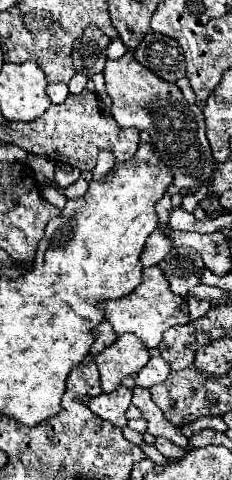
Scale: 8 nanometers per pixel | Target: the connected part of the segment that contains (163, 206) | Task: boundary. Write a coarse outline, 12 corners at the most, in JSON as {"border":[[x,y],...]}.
{"border":[[171,196],[165,197],[157,203],[159,225],[168,223],[169,213],[173,205]]}

